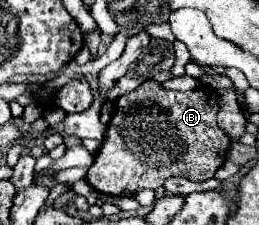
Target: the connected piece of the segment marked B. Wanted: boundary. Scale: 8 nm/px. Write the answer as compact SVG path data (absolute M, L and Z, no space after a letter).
M144 82L116 100L106 138L88 170L88 184L108 196L132 196L140 188L156 190L170 176L204 182L224 164L230 136L218 126L218 94L204 86L192 92L164 90L156 82Z

